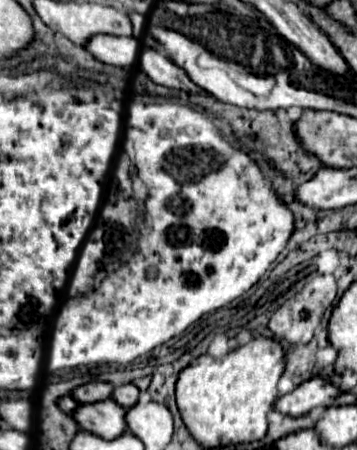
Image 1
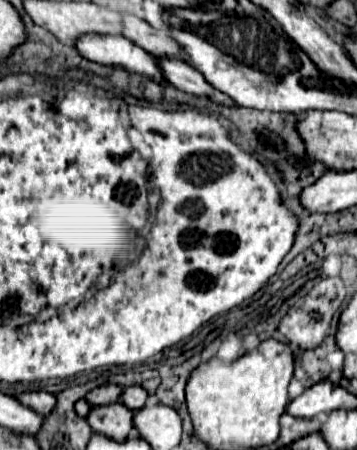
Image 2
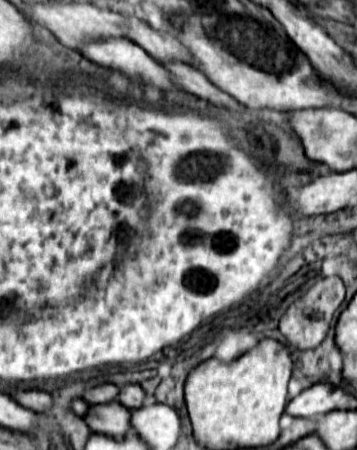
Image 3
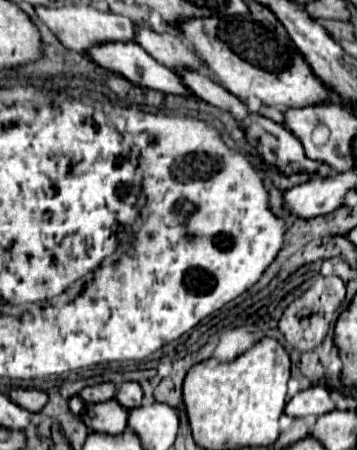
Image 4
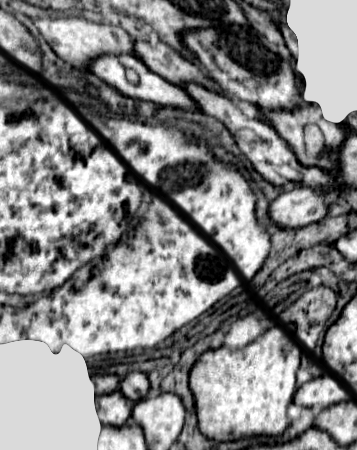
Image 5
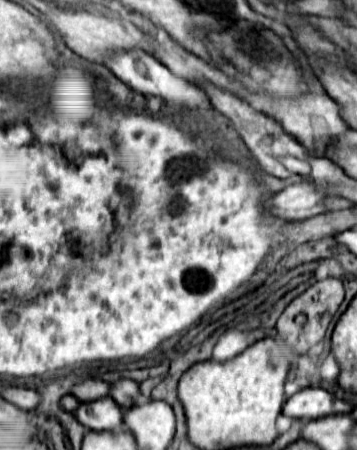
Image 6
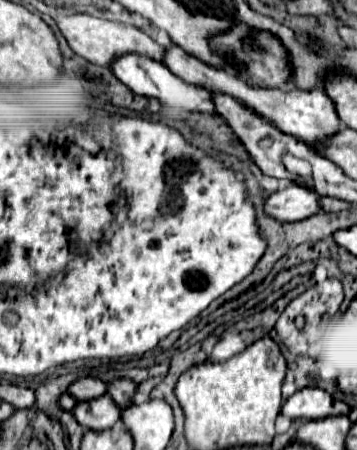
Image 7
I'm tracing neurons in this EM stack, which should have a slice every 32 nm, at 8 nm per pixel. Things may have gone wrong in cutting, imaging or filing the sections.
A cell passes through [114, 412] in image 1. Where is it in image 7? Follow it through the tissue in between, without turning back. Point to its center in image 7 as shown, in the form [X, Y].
[101, 415]

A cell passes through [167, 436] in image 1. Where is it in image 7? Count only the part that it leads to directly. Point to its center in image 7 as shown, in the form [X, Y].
[152, 423]

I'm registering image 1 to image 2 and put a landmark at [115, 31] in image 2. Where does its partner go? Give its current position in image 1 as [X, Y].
[130, 35]

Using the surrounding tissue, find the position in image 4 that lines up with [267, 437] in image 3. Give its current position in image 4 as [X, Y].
[267, 437]

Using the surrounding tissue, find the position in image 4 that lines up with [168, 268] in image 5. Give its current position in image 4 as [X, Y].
[155, 282]

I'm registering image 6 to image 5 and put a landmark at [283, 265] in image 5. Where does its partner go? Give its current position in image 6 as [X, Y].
[292, 255]

